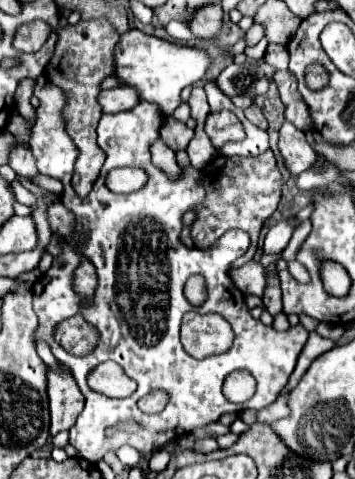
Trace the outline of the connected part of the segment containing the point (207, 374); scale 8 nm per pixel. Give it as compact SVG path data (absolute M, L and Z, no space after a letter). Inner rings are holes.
M44 76L38 78L38 84L36 84L36 90L34 94L40 98L40 106L36 108L38 112L38 120L34 124L34 136L30 140L30 146L32 146L32 154L36 158L36 166L40 170L40 174L46 174L46 176L52 176L52 178L58 178L62 180L64 184L64 194L60 198L60 202L70 210L74 212L74 216L78 218L78 228L82 232L84 239L78 240L82 244L79 248L74 247L76 240L64 240L64 252L54 260L52 268L42 274L42 278L36 282L36 286L32 288L34 292L34 312L38 314L38 320L40 320L40 326L36 330L36 340L46 340L52 348L52 354L56 356L58 362L70 366L84 398L86 398L86 406L82 410L82 414L78 416L76 424L70 428L70 444L82 454L82 458L94 462L96 458L102 458L106 452L116 452L120 446L128 444L132 448L136 448L138 452L142 452L144 456L150 456L152 452L164 448L170 440L174 440L176 436L182 436L182 434L190 434L194 432L196 428L204 428L208 424L214 424L220 420L222 414L226 412L242 412L246 408L254 408L254 410L260 410L268 404L272 404L278 394L284 390L290 374L294 372L294 366L296 366L296 360L298 360L298 354L308 338L308 332L304 326L292 326L290 330L286 332L278 332L270 326L264 326L260 320L252 318L250 312L248 312L248 306L244 303L244 296L241 291L232 286L232 280L230 280L230 266L234 264L234 260L238 260L250 246L250 238L248 234L243 230L232 229L223 234L216 244L208 248L207 250L201 250L197 247L184 246L184 242L180 240L180 232L184 228L182 224L182 218L188 210L192 210L194 206L202 204L202 200L206 198L206 192L204 188L200 186L200 170L196 170L192 164L188 166L182 166L180 170L180 176L182 178L172 178L168 176L166 172L158 170L152 160L150 160L150 142L156 140L160 135L160 130L163 125L163 114L157 104L150 104L150 102L140 102L138 106L134 106L134 110L126 110L126 112L118 112L118 114L104 114L100 118L100 128L98 128L98 146L104 150L106 154L106 162L102 166L102 172L98 176L98 180L94 182L94 188L90 190L90 194L86 198L80 198L72 184L70 184L70 178L72 178L72 172L74 172L74 164L78 156L76 146L72 142L65 130L66 122L62 116L62 110L64 109L65 96L62 90L58 90L56 86L50 86L50 82L46 82ZM118 166L138 166L138 168L144 168L148 174L150 174L150 180L146 182L146 186L134 194L128 194L128 196L120 196L120 194L114 194L108 190L106 186L106 176L112 168L118 168ZM82 257L87 257L92 260L94 268L96 268L96 274L98 274L98 296L108 304L110 312L114 314L116 322L120 324L120 334L100 334L98 336L98 344L94 348L94 352L86 354L86 356L72 356L70 352L66 352L60 344L56 344L54 340L54 330L60 322L68 320L70 316L74 314L83 314L84 319L88 324L92 324L96 328L96 318L92 318L92 308L80 306L80 296L73 290L74 271L79 266ZM192 274L202 274L210 286L208 290L208 300L204 306L192 306L186 298L184 298L184 282L188 280L188 276ZM190 310L196 310L200 314L220 314L224 320L228 320L232 324L232 330L234 330L234 344L230 350L222 352L220 356L208 356L204 360L196 360L192 358L190 354L184 352L184 348L180 346L178 342L178 322L182 322L182 316ZM106 360L114 360L116 364L120 364L124 368L124 372L136 380L138 384L138 390L130 396L130 398L124 398L124 400L114 400L114 398L106 398L94 390L88 388L86 384L86 376L92 368L96 368L100 362L106 362ZM234 370L246 370L250 372L256 382L258 382L258 390L254 394L254 398L250 398L248 402L242 402L242 404L232 404L224 398L222 394L222 386L224 386L224 378L234 372ZM154 390L164 390L168 394L168 404L164 406L162 412L158 414L144 414L136 408L136 402L144 396L148 396L150 392ZM128 418L134 418L136 422L140 422L142 426L142 432L138 436L158 436L158 438L138 438L138 436L126 436L126 434L116 434L114 438L106 438L106 430L116 426L118 422L122 420L128 420Z

